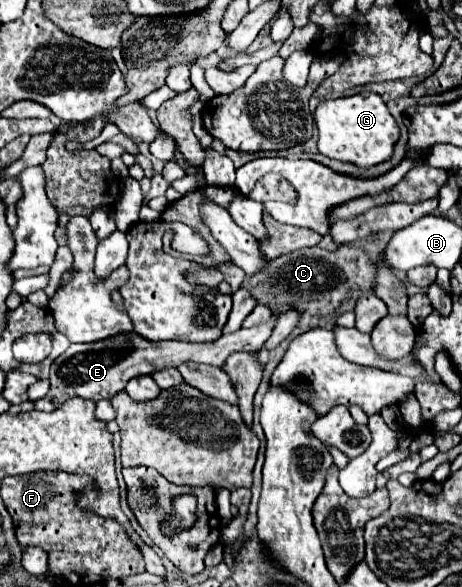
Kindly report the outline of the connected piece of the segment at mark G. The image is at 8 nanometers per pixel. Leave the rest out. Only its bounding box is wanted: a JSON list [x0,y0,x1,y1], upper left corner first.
[314,92,400,168]

